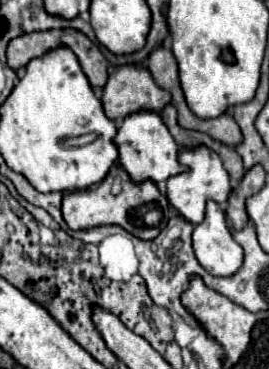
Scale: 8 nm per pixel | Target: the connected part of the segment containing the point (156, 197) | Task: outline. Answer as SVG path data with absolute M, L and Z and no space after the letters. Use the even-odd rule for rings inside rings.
M113 167L107 177L97 183L95 187L73 191L63 197L63 219L67 221L69 229L73 231L83 231L99 225L119 225L125 231L133 233L135 237L141 239L155 239L171 219L171 207L165 195L159 193L157 185L153 181L143 181L143 183L133 183L129 175L121 167ZM113 179L121 179L121 193L113 195L111 185Z

